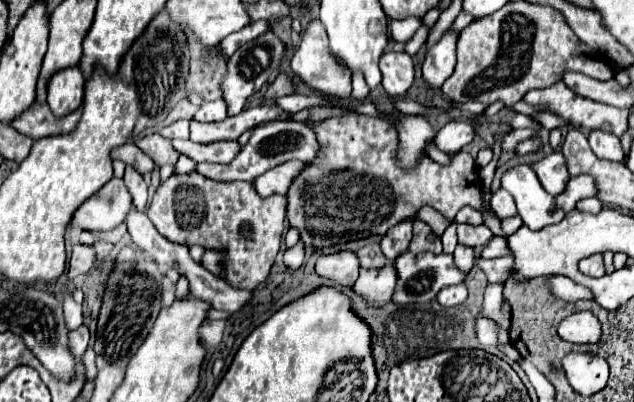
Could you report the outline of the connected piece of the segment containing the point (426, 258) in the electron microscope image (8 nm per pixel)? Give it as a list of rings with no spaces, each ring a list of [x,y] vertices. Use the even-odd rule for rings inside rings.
[[[405,252],[395,260],[395,268],[397,268],[397,288],[393,292],[393,302],[395,304],[423,304],[433,300],[441,288],[445,286],[453,286],[453,284],[461,284],[465,280],[465,274],[459,272],[453,264],[453,256],[449,254],[431,254],[431,252],[423,252],[423,254],[411,254]]]

